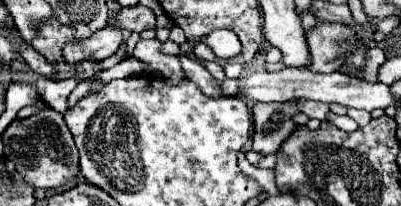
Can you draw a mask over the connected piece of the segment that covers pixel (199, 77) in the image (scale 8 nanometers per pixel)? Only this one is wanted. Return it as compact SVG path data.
M178 55L178 59L182 63L186 79L190 79L192 83L196 83L208 97L220 97L222 95L216 79L204 69L204 65L198 59L194 59L190 55Z

